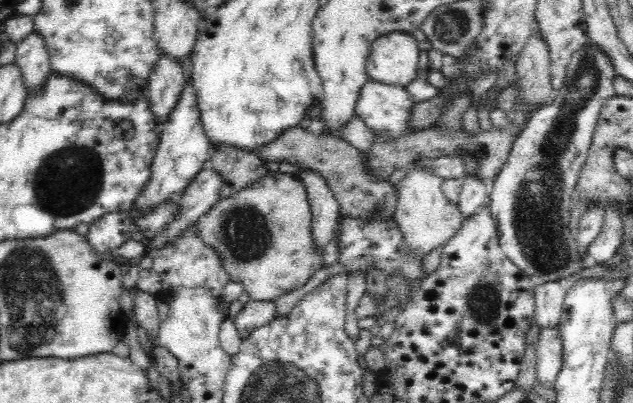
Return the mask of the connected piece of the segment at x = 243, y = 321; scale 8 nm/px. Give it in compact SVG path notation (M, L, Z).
M251 299L242 305L240 312L232 319L240 338L246 340L256 328L264 326L274 316L274 307L270 300Z

